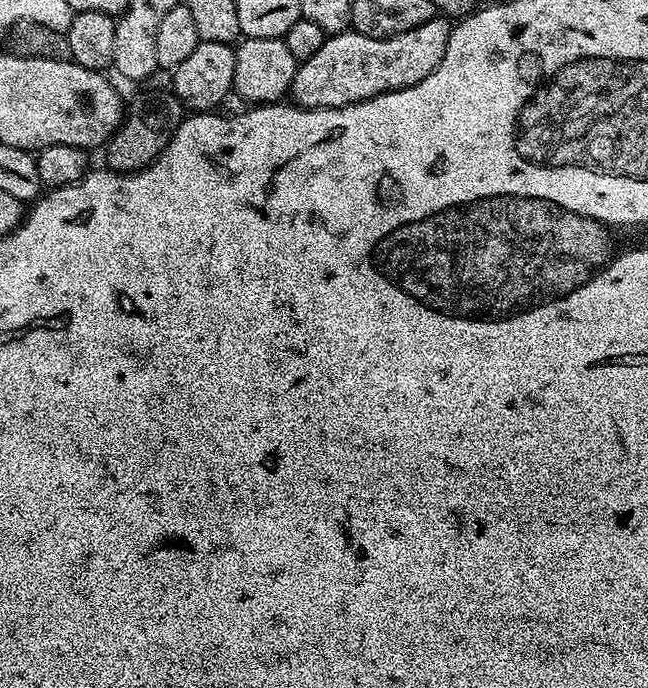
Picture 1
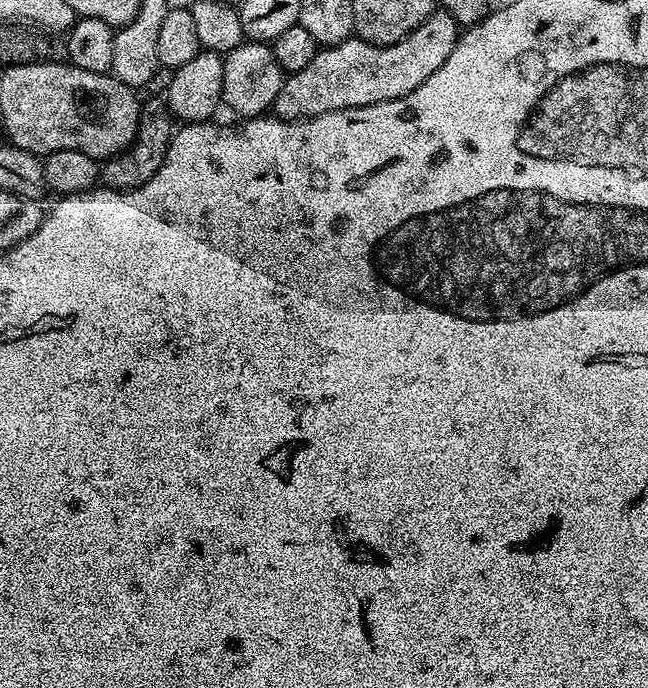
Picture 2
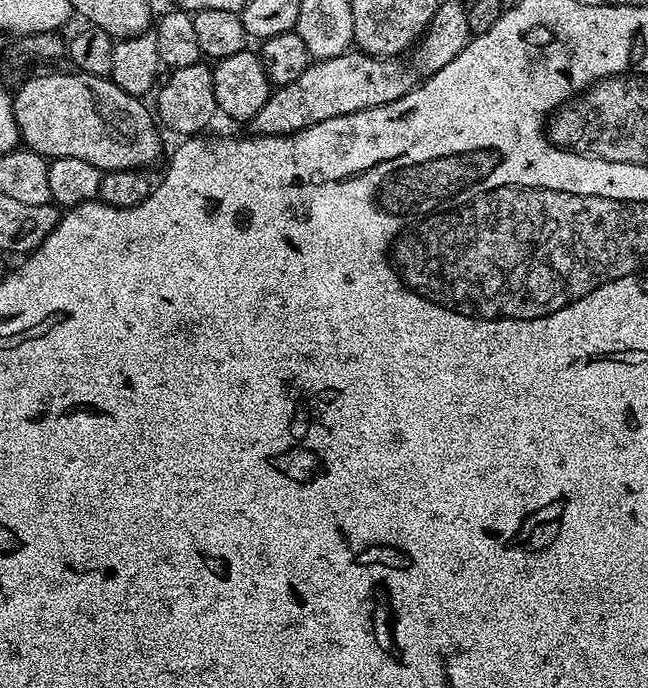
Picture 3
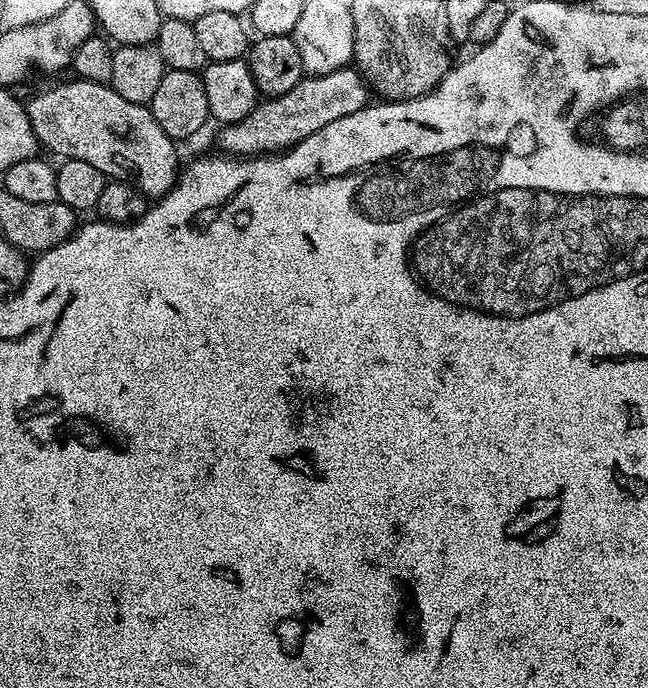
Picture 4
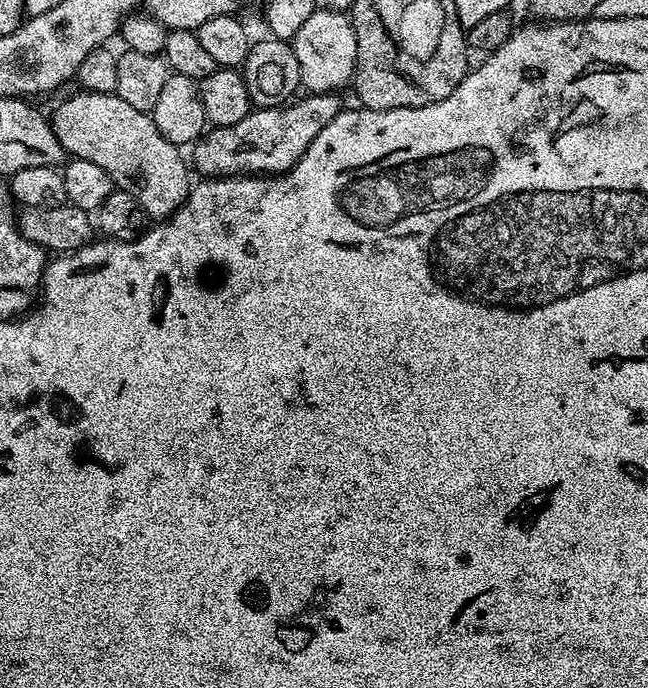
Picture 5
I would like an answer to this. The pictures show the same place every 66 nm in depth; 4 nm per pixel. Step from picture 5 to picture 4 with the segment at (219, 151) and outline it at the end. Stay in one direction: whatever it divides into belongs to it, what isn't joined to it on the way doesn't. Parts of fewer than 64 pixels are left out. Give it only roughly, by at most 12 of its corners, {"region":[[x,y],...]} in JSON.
{"region":[[355,67],[305,75],[219,129],[241,158],[283,152],[367,108]]}

